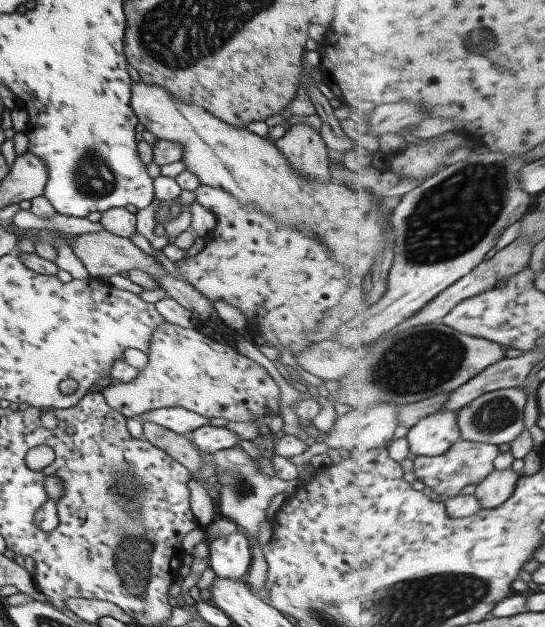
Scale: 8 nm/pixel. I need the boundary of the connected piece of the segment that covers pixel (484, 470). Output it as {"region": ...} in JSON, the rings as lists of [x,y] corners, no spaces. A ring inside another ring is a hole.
{"region":[[[462,440],[449,449],[445,455],[437,457],[417,456],[413,471],[418,479],[434,490],[436,497],[455,497],[469,485],[483,483],[496,470],[497,458],[501,449],[493,443]]]}

